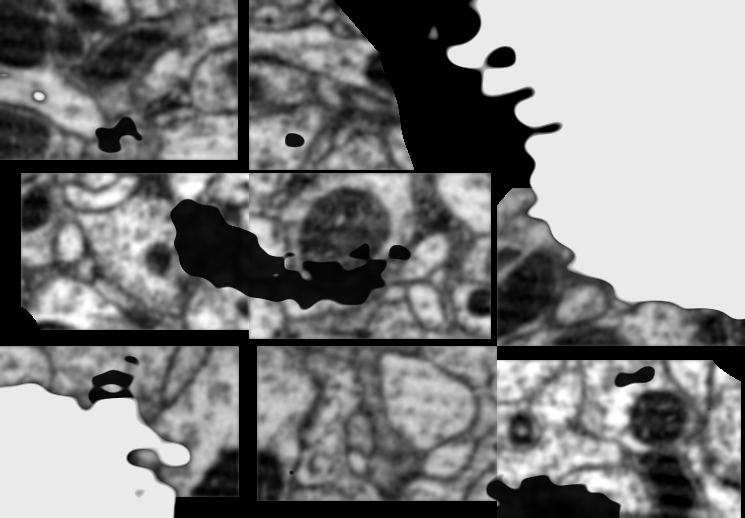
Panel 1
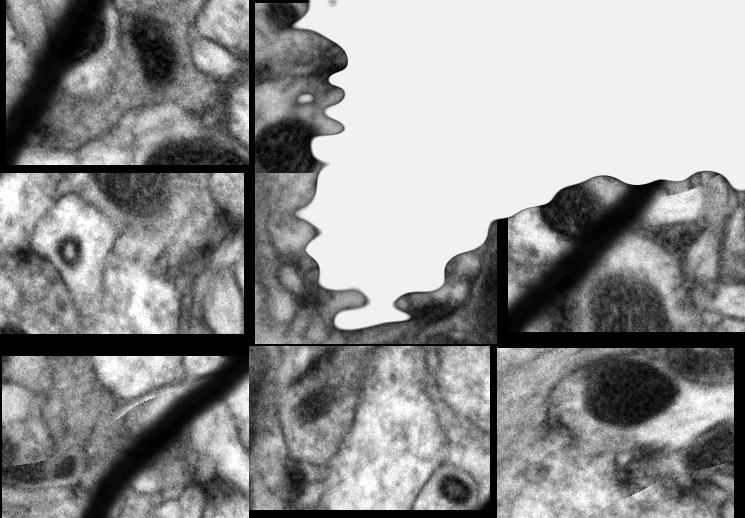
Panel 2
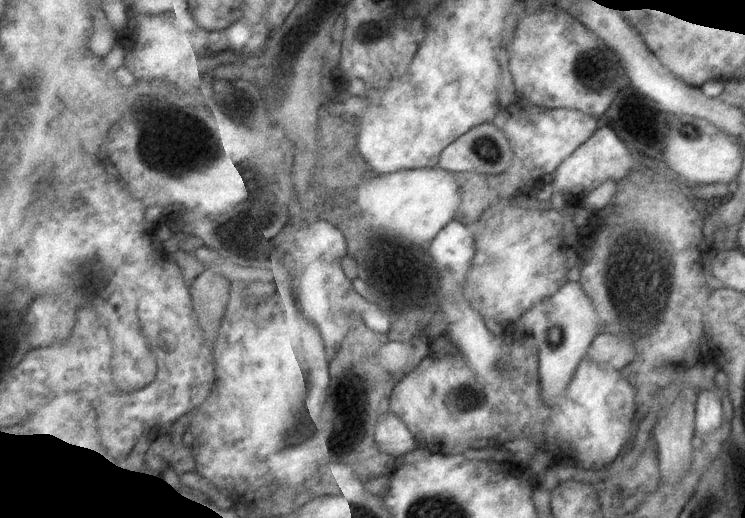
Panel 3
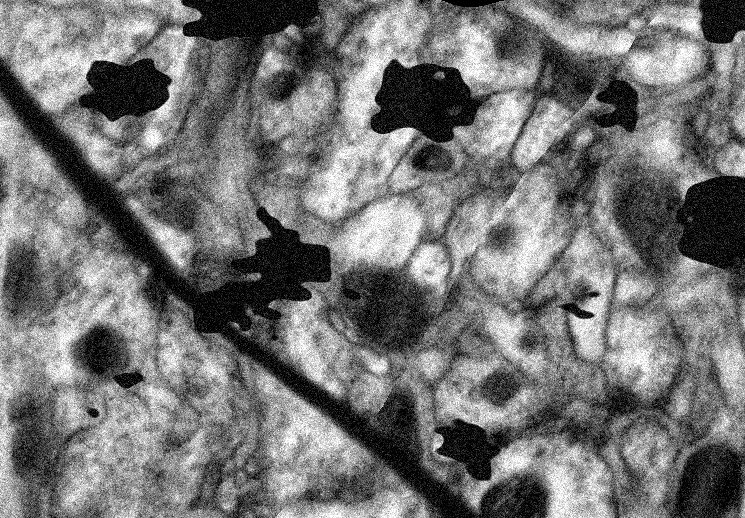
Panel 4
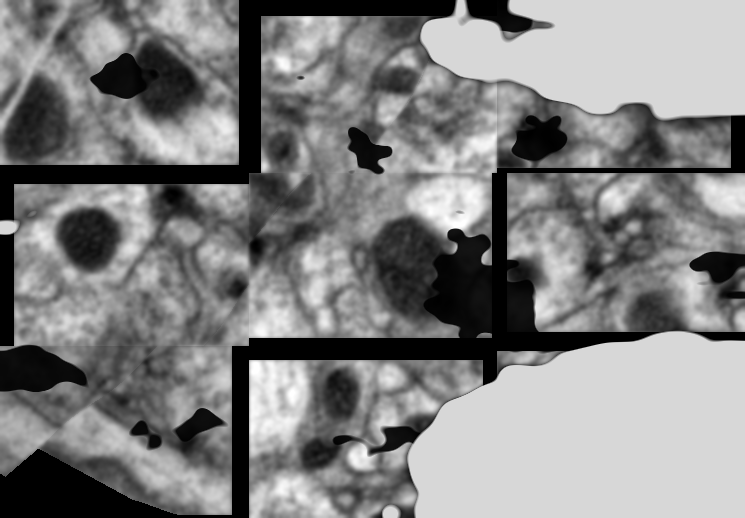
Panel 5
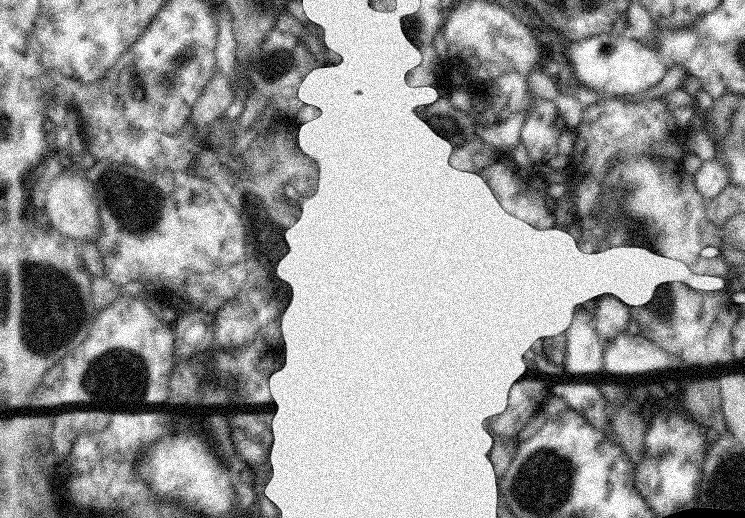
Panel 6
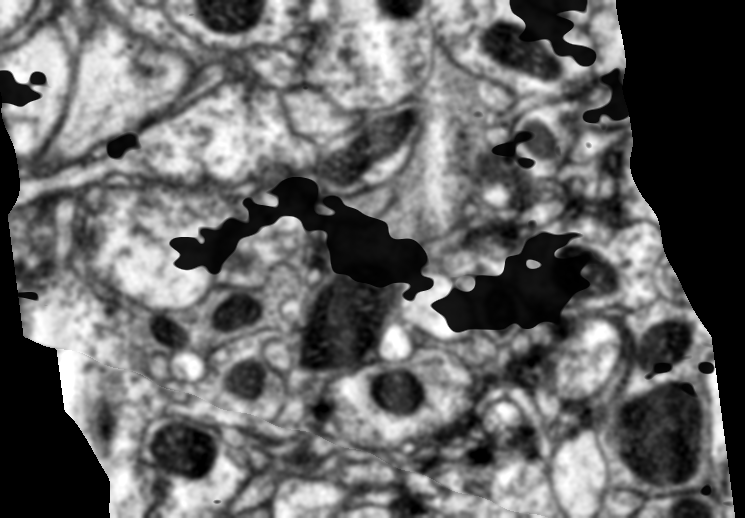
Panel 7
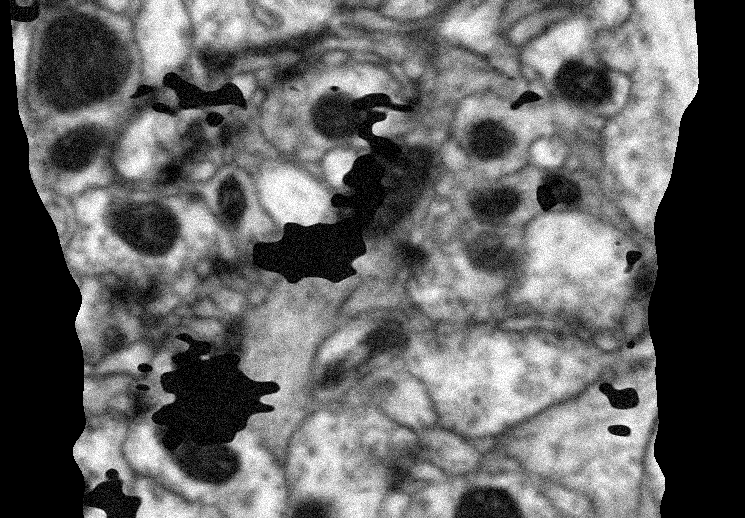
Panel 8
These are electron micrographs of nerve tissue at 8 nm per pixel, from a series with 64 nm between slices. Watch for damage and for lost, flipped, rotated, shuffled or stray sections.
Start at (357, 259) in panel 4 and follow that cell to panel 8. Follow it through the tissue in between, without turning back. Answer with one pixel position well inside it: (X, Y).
(297, 199)

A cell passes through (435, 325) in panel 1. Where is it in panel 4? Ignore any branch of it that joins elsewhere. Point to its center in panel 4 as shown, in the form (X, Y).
(736, 162)

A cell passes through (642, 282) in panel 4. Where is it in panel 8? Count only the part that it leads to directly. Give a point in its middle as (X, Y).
(404, 4)

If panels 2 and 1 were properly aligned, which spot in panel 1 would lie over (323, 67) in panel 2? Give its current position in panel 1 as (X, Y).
(142, 321)

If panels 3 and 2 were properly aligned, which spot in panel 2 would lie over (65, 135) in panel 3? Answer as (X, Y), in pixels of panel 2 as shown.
(508, 412)

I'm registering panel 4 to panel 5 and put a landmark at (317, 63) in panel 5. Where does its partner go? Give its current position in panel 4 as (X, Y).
(187, 118)

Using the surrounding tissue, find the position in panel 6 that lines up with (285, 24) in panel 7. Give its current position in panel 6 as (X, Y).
(150, 327)

